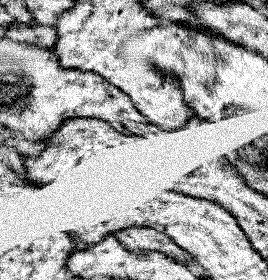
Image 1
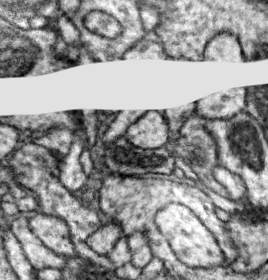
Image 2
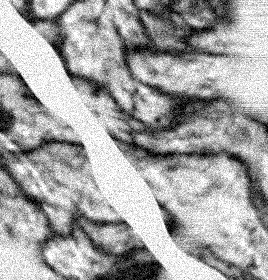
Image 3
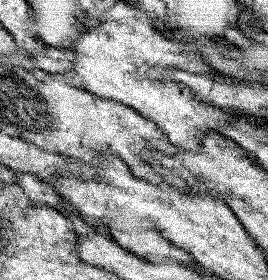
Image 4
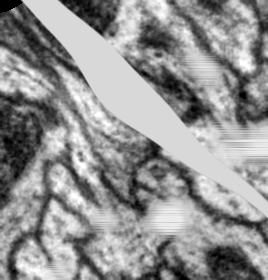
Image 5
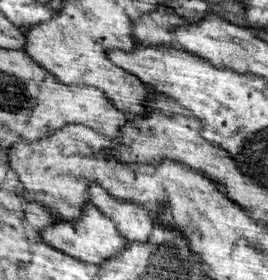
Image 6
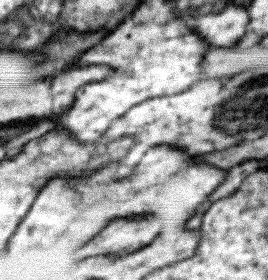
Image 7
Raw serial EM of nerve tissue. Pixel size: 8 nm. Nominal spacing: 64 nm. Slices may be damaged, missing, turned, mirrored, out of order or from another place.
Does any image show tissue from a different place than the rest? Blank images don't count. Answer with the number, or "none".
2

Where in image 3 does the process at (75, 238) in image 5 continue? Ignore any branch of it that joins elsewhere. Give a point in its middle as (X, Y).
(79, 259)

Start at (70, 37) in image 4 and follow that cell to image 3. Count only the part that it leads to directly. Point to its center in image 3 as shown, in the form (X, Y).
(49, 0)

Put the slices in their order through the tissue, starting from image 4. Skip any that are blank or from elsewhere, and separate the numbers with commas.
4, 7, 1, 3, 6, 5

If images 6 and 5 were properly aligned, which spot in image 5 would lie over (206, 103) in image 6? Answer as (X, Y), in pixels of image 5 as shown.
(157, 49)

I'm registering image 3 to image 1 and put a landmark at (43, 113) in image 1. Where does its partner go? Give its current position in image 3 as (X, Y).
(35, 138)

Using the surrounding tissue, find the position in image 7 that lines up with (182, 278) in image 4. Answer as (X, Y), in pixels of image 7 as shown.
(79, 279)

